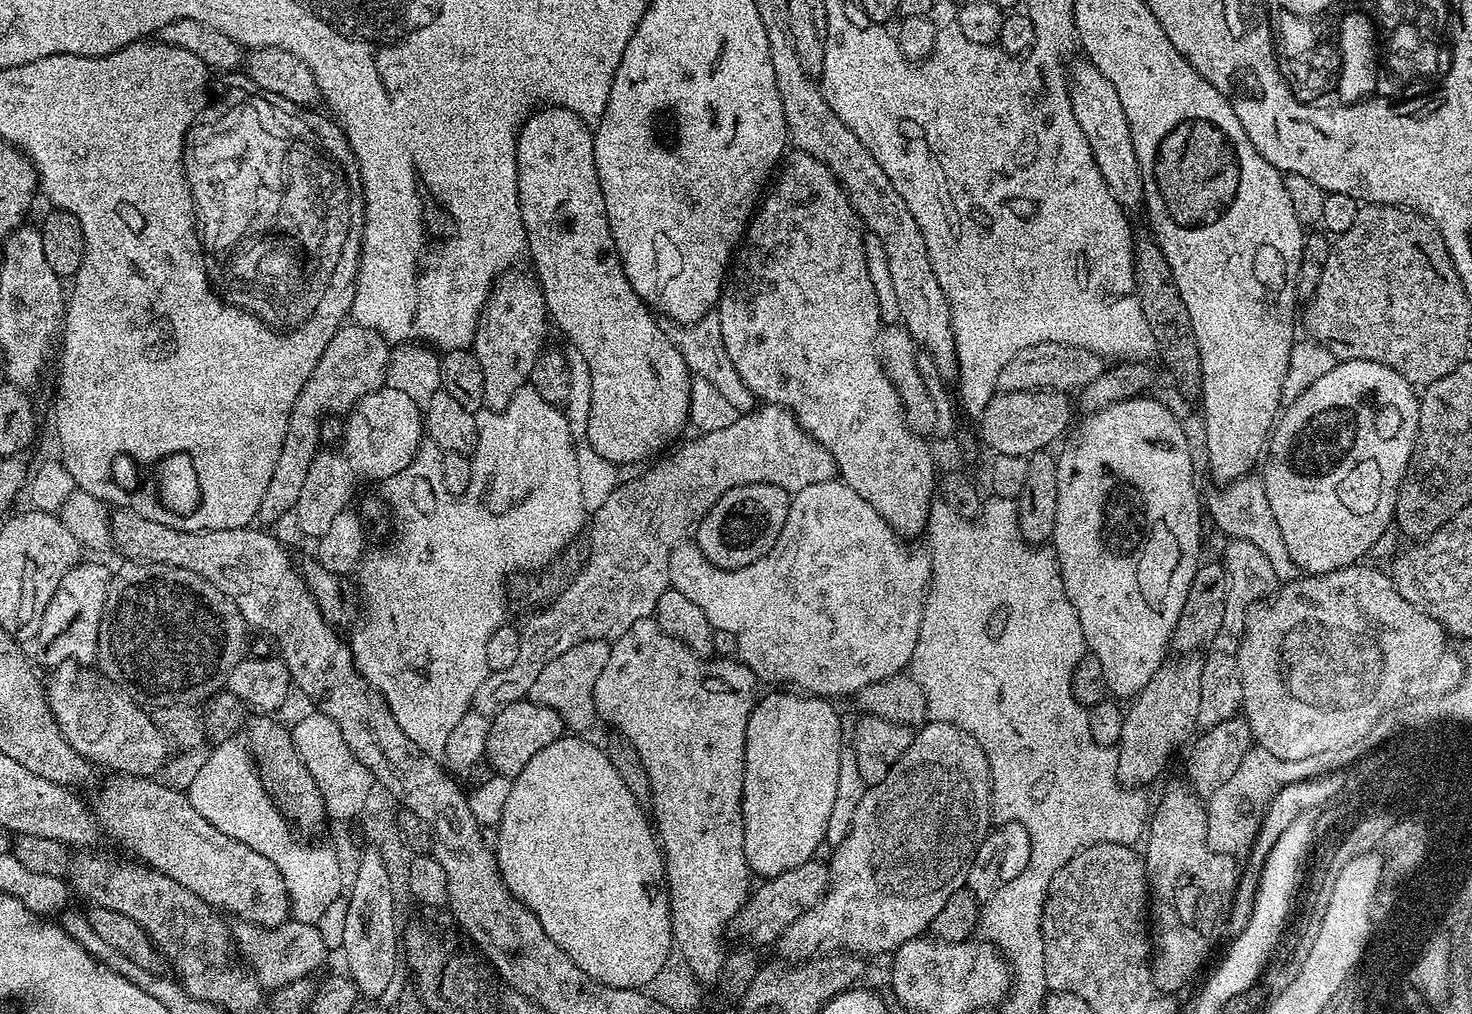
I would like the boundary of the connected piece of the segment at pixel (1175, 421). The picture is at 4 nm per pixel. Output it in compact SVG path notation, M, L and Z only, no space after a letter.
M1141 394L1134 397L1133 400L1118 402L1101 412L1085 415L1084 421L1080 425L1077 423L1071 429L1070 435L1063 441L1064 449L1056 456L1058 508L1050 544L1056 549L1066 598L1070 600L1070 606L1074 606L1074 610L1077 611L1082 634L1085 635L1087 651L1098 658L1109 693L1116 698L1121 698L1120 696L1136 697L1146 686L1146 682L1150 682L1150 678L1154 678L1156 671L1169 659L1170 645L1174 626L1178 622L1178 614L1182 614L1182 605L1186 602L1190 582L1194 582L1194 574L1202 563L1202 557L1200 557L1202 492L1200 496L1199 490L1196 489L1196 472L1192 469L1192 448L1188 445L1188 436L1184 433L1179 418L1162 401L1147 400L1148 398L1147 395Z

